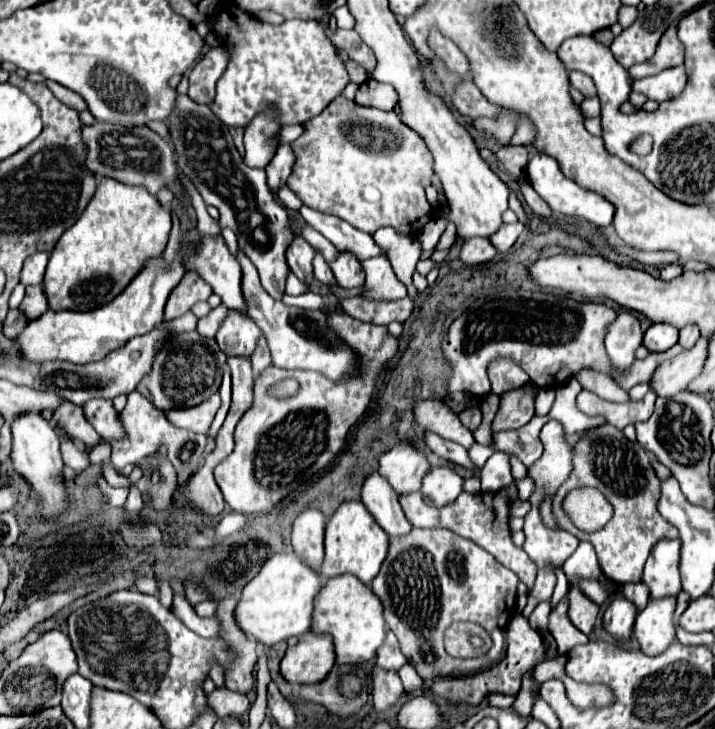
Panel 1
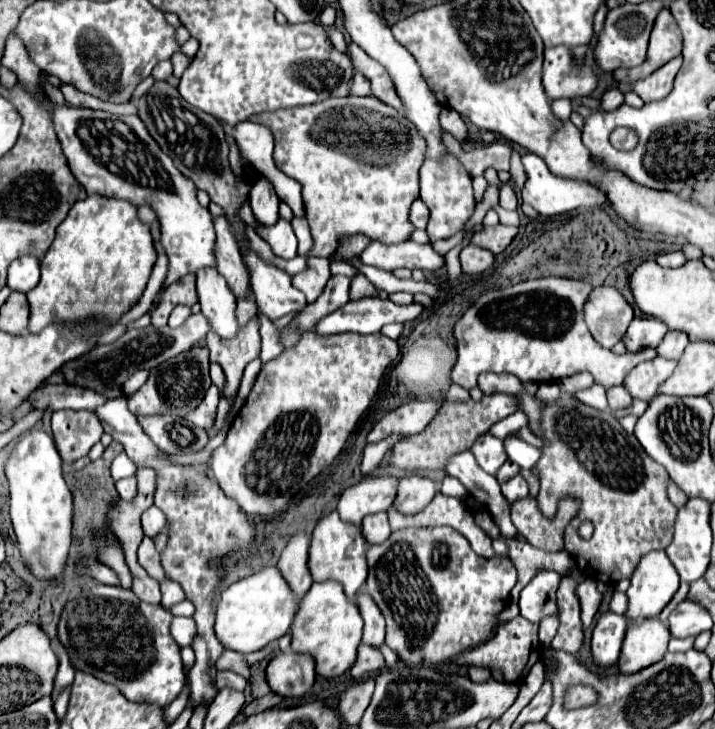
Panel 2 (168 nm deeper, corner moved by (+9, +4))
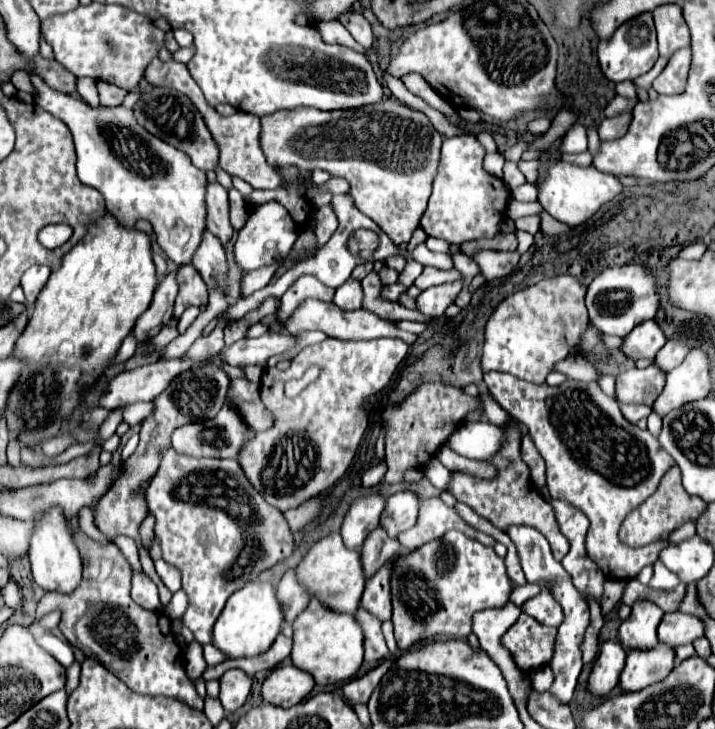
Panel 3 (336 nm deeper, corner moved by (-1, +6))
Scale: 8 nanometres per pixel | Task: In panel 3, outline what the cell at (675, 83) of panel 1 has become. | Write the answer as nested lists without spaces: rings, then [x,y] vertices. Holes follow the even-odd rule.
[[[678,49],[670,57],[670,63],[662,71],[662,75],[654,79],[652,87],[660,95],[678,95],[686,87],[688,69],[690,69],[690,49]]]

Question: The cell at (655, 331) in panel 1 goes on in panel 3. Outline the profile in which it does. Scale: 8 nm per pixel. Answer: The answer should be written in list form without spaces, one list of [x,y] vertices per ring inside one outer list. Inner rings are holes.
[[[644,321],[636,325],[626,337],[622,337],[620,351],[624,357],[638,361],[638,359],[654,359],[658,349],[666,343],[666,337],[656,321]]]

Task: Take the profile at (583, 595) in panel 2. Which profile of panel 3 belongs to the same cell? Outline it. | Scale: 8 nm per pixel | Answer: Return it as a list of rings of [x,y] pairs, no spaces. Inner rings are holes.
[[[608,579],[608,581],[606,581],[606,595],[602,597],[602,611],[604,611],[604,615],[606,615],[616,603],[622,601],[624,589],[626,589],[626,581],[618,581],[618,579]]]

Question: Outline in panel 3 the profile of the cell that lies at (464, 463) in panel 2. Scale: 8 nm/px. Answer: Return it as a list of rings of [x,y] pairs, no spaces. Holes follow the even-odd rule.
[[[510,527],[510,531],[506,531],[512,539],[512,543],[516,545],[518,551],[518,559],[522,565],[522,571],[526,575],[526,579],[530,583],[536,581],[546,581],[546,589],[552,593],[552,597],[562,605],[564,611],[564,621],[558,627],[558,643],[556,643],[556,651],[554,651],[554,659],[550,663],[550,667],[554,669],[556,681],[550,687],[550,691],[562,699],[564,703],[568,703],[572,699],[578,675],[582,671],[582,651],[580,651],[580,643],[582,643],[582,635],[588,627],[590,621],[590,611],[588,611],[588,601],[584,599],[584,595],[572,585],[572,577],[564,571],[564,567],[552,557],[550,545],[546,541],[546,537],[542,537],[536,529],[530,527]]]

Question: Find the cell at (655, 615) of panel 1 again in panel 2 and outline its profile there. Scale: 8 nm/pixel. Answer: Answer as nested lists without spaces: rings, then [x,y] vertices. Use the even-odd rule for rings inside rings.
[[[658,617],[632,621],[626,629],[618,669],[622,673],[634,673],[636,669],[644,669],[660,661],[666,653],[668,641],[670,629]]]

